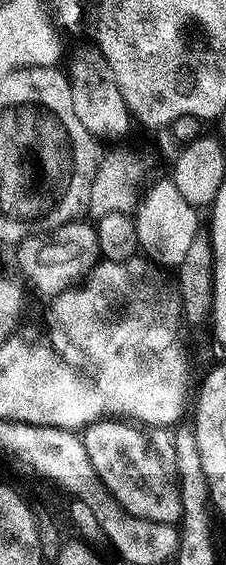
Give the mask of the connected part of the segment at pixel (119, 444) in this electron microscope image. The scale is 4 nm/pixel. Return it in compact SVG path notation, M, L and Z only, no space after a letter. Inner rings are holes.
M106 417L84 428L81 440L102 485L124 511L147 521L180 524L181 497L178 488L174 480L173 483L169 480L160 457L149 448L144 433L140 426L132 422Z

